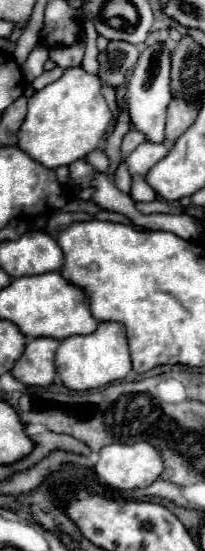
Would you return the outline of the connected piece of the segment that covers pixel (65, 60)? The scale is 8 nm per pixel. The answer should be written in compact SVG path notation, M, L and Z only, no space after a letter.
M81 34L71 46L53 46L53 48L49 48L49 60L53 60L61 68L71 68L71 66L81 64L83 52L85 52L85 38Z

